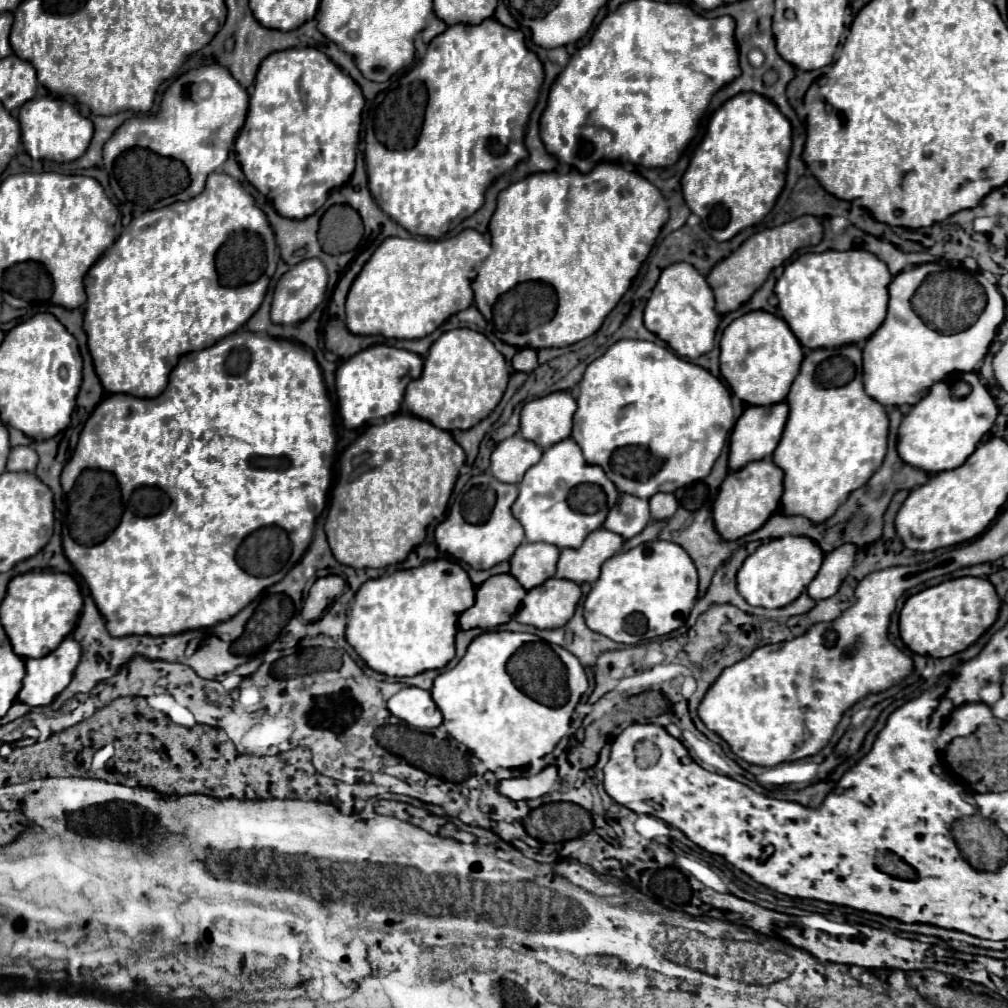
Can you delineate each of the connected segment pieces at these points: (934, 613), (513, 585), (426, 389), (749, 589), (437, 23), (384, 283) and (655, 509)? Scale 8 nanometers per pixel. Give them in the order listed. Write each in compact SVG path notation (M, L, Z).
M957 577L927 587L907 599L901 609L899 631L903 643L919 655L949 657L965 651L975 643L997 619L1001 601L995 587L981 577Z
M493 575L477 587L477 599L473 607L461 613L459 627L497 627L507 623L519 609L525 589L515 581L513 575Z
M445 331L423 357L423 373L407 385L407 411L439 429L469 429L485 419L501 401L511 369L495 345L479 331Z
M785 535L779 539L771 539L759 545L755 553L743 561L737 573L737 589L749 605L767 607L767 609L785 607L807 589L807 585L817 575L821 563L823 563L823 551L809 537Z
M431 17L431 21L429 21L429 25L423 29L423 33L421 33L421 39L423 39L423 43L429 43L435 35L439 35L439 33L443 33L447 29L447 25L439 19L439 17Z
M465 229L445 241L433 241L420 236L387 237L363 265L359 277L349 289L345 303L346 327L355 335L383 335L395 339L419 339L433 333L447 317L467 309L473 303L473 267L483 261L483 251L491 251L491 245L475 229Z
M655 493L649 499L651 505L651 517L653 521L661 521L661 519L669 519L675 515L677 511L677 499L671 493Z

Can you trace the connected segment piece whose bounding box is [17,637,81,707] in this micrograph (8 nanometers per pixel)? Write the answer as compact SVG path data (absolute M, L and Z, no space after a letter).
M65 637L61 645L45 657L27 659L27 673L17 699L31 707L49 705L71 683L79 659L81 645L73 637Z

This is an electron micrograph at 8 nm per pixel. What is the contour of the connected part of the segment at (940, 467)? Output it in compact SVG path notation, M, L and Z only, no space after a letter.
M976 371L963 373L962 380L971 385L971 393L955 399L945 381L937 381L929 395L925 395L911 411L903 417L899 427L897 451L901 459L913 467L919 467L927 473L939 473L947 469L955 469L967 461L967 457L975 451L977 443L983 435L993 427L995 417L999 413L997 403L989 395L989 391L981 385Z

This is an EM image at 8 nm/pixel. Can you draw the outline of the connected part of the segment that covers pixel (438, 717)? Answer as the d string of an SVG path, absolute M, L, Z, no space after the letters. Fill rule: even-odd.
M403 687L387 701L387 707L395 717L407 721L413 727L433 729L443 721L441 711L431 699L431 693L419 687Z

